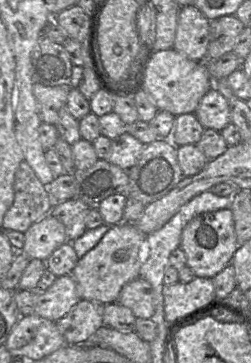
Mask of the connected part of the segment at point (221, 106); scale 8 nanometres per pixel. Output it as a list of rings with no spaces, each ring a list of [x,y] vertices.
[[[214,87],[202,97],[195,115],[205,129],[213,129],[220,132],[230,123],[227,100]]]

